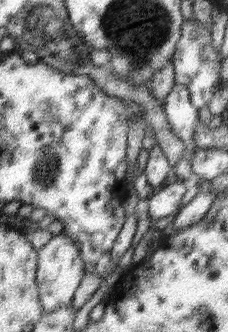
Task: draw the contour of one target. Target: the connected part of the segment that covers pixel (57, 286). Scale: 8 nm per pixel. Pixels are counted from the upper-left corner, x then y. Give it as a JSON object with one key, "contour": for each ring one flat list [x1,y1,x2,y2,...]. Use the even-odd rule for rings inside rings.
{"contour":[[64,233,53,235,51,240,38,251,36,283,42,313,48,314,71,304,75,290,78,289,86,272,76,243]]}

